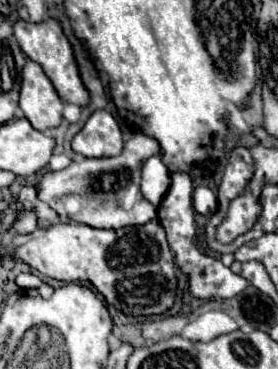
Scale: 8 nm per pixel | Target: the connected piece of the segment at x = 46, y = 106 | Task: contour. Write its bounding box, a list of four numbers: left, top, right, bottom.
[19,61,63,131]

